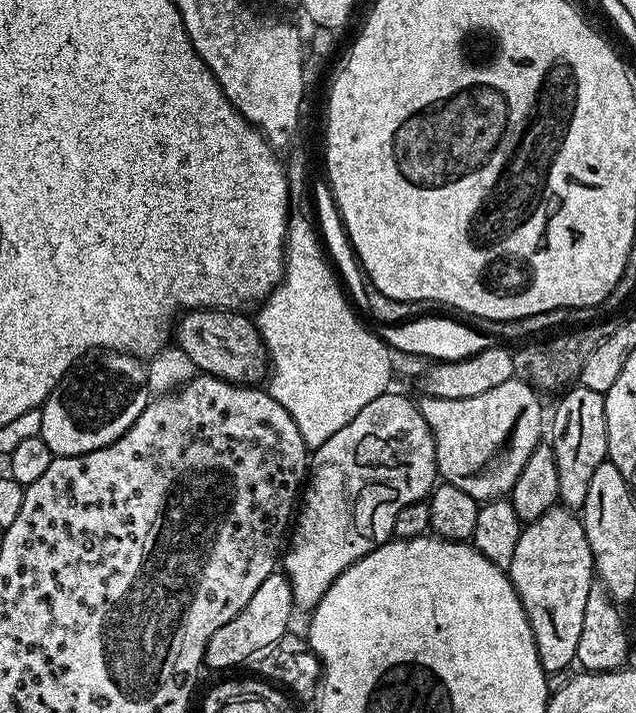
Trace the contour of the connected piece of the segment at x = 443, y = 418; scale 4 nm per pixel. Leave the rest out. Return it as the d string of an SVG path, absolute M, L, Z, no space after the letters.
M513 378L475 398L438 398L421 395L418 407L430 426L436 451L436 471L447 483L466 490L478 502L511 493L526 458L541 443L540 400L537 389Z

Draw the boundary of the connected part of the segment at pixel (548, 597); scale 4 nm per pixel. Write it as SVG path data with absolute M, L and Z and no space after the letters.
M557 506L546 510L542 518L527 521L518 538L518 546L514 546L514 558L506 571L530 622L538 658L545 673L553 674L563 668L573 667L578 638L581 637L582 618L585 617L586 596L594 583L592 551L586 538L583 519L573 509Z

